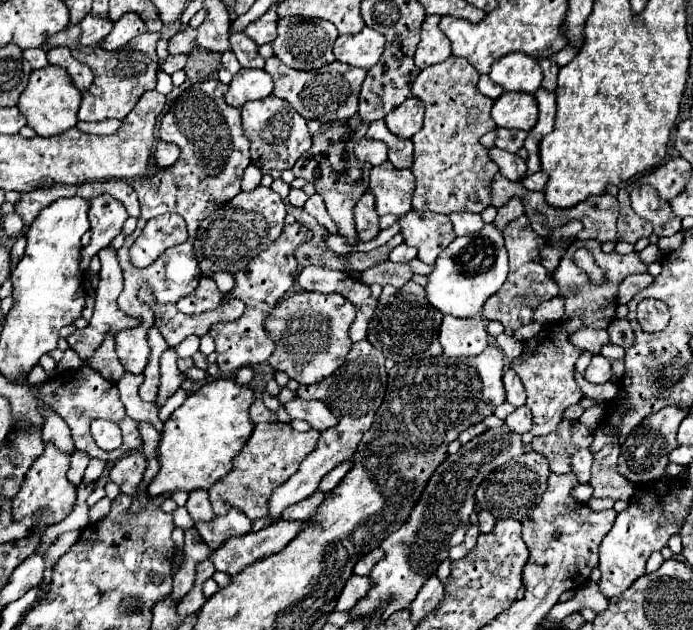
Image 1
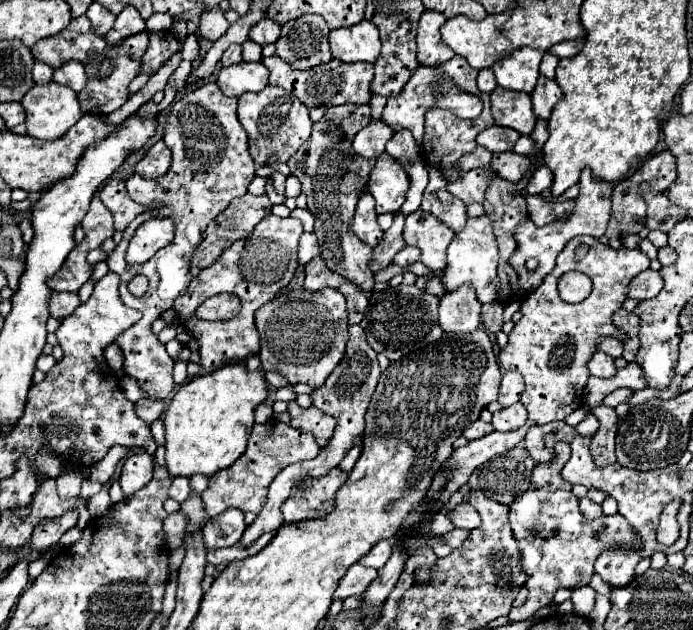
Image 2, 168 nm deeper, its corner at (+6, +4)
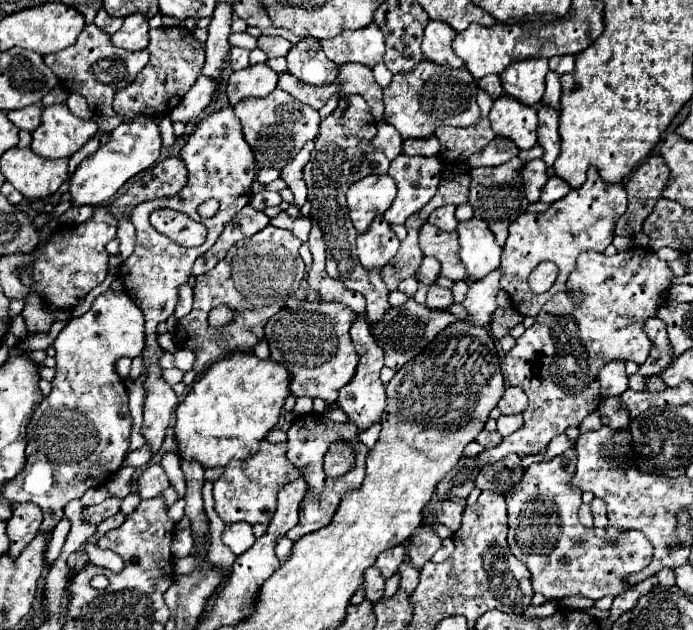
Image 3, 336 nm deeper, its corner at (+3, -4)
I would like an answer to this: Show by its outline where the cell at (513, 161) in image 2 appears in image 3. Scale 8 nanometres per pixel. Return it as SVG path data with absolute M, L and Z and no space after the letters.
M529 160L519 170L519 178L523 180L525 196L529 202L539 200L539 192L543 188L543 182L547 182L547 166L543 160Z

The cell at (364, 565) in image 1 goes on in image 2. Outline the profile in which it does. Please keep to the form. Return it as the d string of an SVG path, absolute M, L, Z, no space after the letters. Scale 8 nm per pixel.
M380 540L372 550L370 554L366 554L360 564L364 566L370 566L370 568L382 568L386 564L386 560L390 558L390 550L392 550L392 542L390 540Z

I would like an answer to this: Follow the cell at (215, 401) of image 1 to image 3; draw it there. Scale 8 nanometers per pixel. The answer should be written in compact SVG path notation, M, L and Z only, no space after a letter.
M233 354L215 362L203 376L199 376L185 400L177 406L175 416L175 442L181 460L195 460L203 468L223 468L231 460L247 460L257 454L259 442L277 424L285 396L289 396L289 372L271 360L259 360L253 354Z

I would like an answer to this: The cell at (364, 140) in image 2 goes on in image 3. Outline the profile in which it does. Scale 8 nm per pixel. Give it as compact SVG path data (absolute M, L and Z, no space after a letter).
M379 122L377 124L377 136L371 140L371 146L375 150L381 150L389 160L393 160L395 156L401 154L401 134L387 122Z

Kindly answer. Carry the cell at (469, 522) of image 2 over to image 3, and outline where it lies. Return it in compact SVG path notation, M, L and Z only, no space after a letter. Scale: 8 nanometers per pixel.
M443 502L439 508L437 508L437 516L439 516L439 522L445 524L451 532L457 532L459 526L461 526L461 518L463 518L463 506L461 504L455 504L455 502Z

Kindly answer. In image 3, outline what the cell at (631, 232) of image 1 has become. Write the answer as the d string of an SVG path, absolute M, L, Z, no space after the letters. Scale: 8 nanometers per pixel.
M649 156L631 174L629 182L625 184L629 206L627 212L617 220L615 236L635 236L643 230L641 226L647 220L647 214L651 214L655 202L661 198L669 176L671 170L667 170L661 156Z

